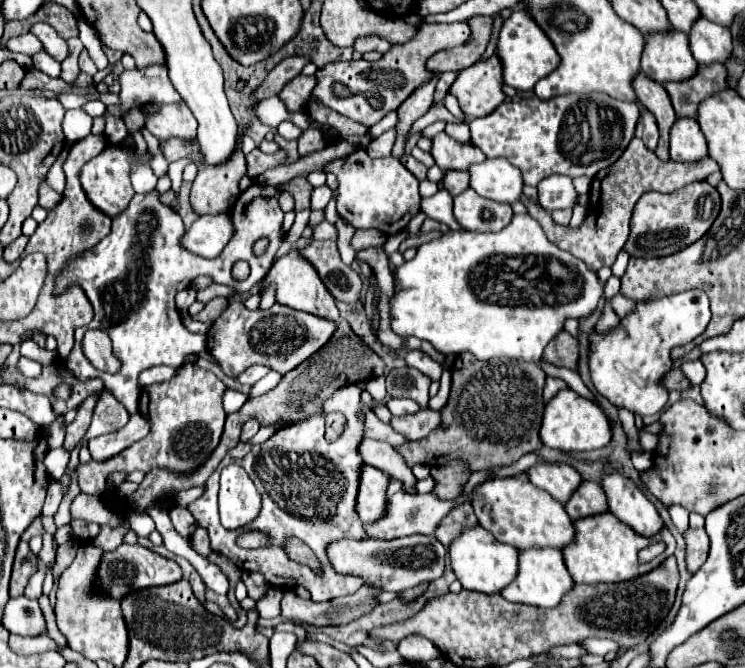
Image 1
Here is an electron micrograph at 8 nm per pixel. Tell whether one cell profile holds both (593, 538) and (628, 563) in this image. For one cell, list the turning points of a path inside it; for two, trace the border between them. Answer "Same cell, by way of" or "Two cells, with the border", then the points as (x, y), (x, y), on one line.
Same cell, by way of (604, 544)

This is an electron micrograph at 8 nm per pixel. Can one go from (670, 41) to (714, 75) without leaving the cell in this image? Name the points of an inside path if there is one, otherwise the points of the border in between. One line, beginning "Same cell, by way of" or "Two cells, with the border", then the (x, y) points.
Two cells, with the border (664, 85), (668, 82), (683, 82), (685, 79), (692, 78), (693, 75), (696, 75), (697, 67), (699, 67), (699, 65)

